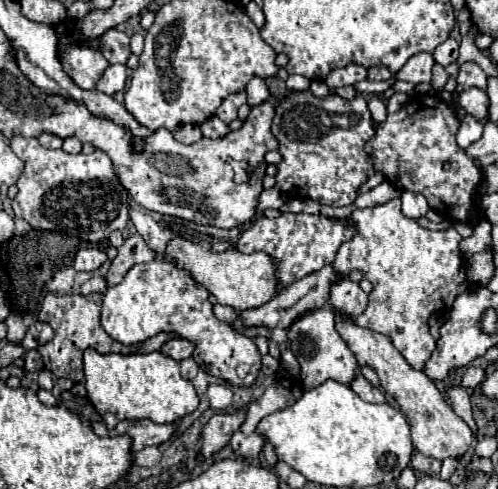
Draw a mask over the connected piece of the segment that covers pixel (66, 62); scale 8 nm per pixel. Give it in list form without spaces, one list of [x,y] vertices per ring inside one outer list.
[[[72,37],[60,39],[58,53],[66,75],[82,89],[94,89],[98,77],[110,65],[102,53],[92,47],[82,47]]]

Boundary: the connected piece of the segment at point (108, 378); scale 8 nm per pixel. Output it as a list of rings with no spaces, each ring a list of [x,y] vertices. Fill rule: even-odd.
[[[94,349],[84,353],[84,375],[88,399],[102,415],[108,429],[114,429],[122,419],[150,419],[154,423],[174,423],[196,411],[200,399],[194,385],[180,375],[180,363],[154,353],[138,355],[100,355]]]

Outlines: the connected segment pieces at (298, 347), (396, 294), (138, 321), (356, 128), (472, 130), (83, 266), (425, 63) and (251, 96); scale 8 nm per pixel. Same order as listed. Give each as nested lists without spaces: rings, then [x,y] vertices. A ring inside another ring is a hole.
[[[326,307],[312,309],[306,315],[298,317],[286,331],[288,331],[288,345],[302,367],[300,381],[304,389],[314,389],[328,379],[334,379],[346,385],[354,379],[358,371],[358,363],[356,363],[354,353],[348,349],[344,339],[336,331],[336,311],[334,309],[326,309]]]
[[[400,199],[370,209],[356,209],[348,219],[358,225],[360,233],[338,249],[334,267],[343,278],[348,278],[350,271],[360,269],[374,289],[368,295],[364,313],[342,313],[342,317],[354,325],[386,335],[410,367],[424,371],[426,361],[434,353],[434,337],[430,335],[428,319],[438,311],[450,309],[454,299],[472,287],[458,251],[458,231],[430,231],[420,227],[416,219],[402,215]]]
[[[172,261],[134,265],[120,285],[108,287],[102,301],[100,323],[104,331],[122,345],[142,343],[156,333],[174,333],[176,337],[194,343],[192,357],[206,373],[238,387],[252,387],[262,367],[262,357],[254,339],[238,333],[230,323],[216,319],[206,289],[196,287],[192,277],[182,273]],[[242,365],[244,375],[238,373]]]
[[[290,91],[290,95],[276,105],[274,121],[272,121],[272,135],[278,139],[280,147],[278,153],[282,155],[282,161],[278,163],[276,171],[276,189],[284,195],[302,197],[302,193],[308,199],[320,201],[324,205],[338,203],[344,195],[350,197],[350,203],[356,199],[356,189],[374,175],[372,165],[366,159],[364,145],[374,135],[374,121],[368,111],[368,103],[362,95],[356,95],[354,99],[346,101],[338,95],[328,97],[316,97],[312,91]]]
[[[464,115],[462,117],[462,129],[458,131],[458,137],[456,137],[458,145],[462,149],[466,149],[472,143],[476,143],[480,139],[480,135],[482,135],[482,123],[470,115]]]
[[[88,247],[88,249],[80,249],[80,251],[76,253],[72,267],[74,267],[76,271],[94,271],[94,269],[98,269],[106,259],[108,259],[108,257],[106,257],[104,251]]]
[[[416,53],[406,61],[406,65],[396,73],[396,79],[400,81],[410,81],[414,85],[418,83],[430,83],[432,79],[432,67],[434,67],[434,57],[430,53]]]
[[[254,77],[250,81],[250,85],[246,85],[246,97],[248,97],[248,105],[250,107],[256,107],[256,105],[268,101],[270,99],[270,91],[266,87],[266,81],[260,79],[260,77]]]

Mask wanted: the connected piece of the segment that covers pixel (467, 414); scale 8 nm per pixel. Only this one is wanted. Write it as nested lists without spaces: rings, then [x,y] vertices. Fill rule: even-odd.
[[[450,385],[446,389],[446,393],[448,393],[448,401],[450,401],[454,413],[460,419],[464,419],[472,431],[476,431],[476,423],[474,423],[474,417],[472,417],[472,407],[470,407],[470,395],[466,393],[466,389],[462,389],[460,385]]]

